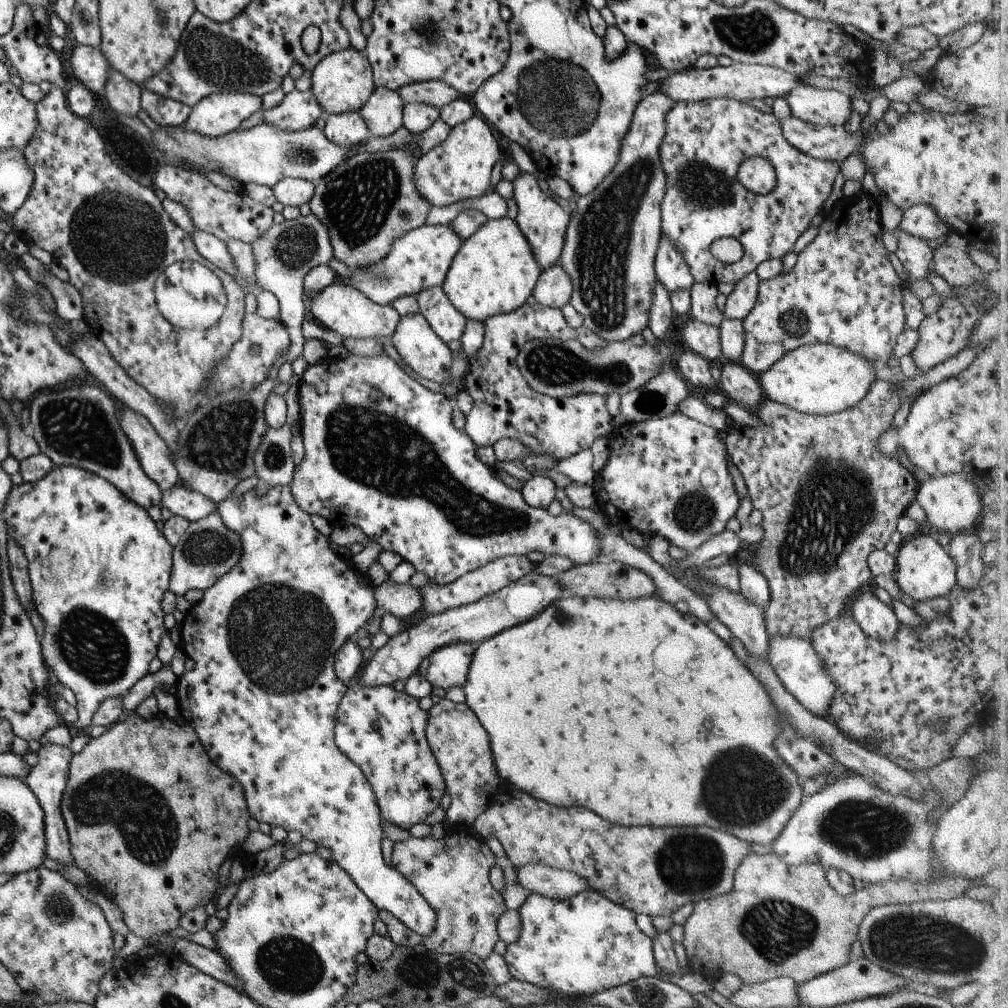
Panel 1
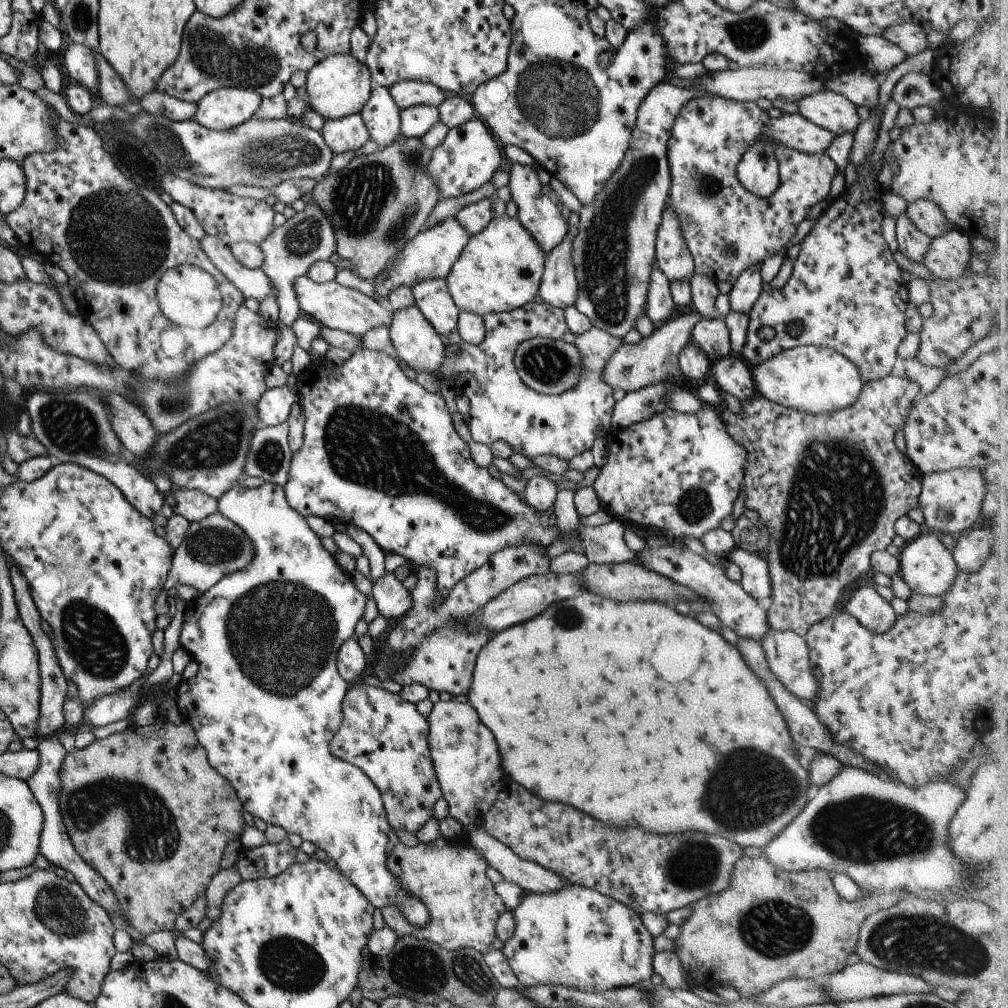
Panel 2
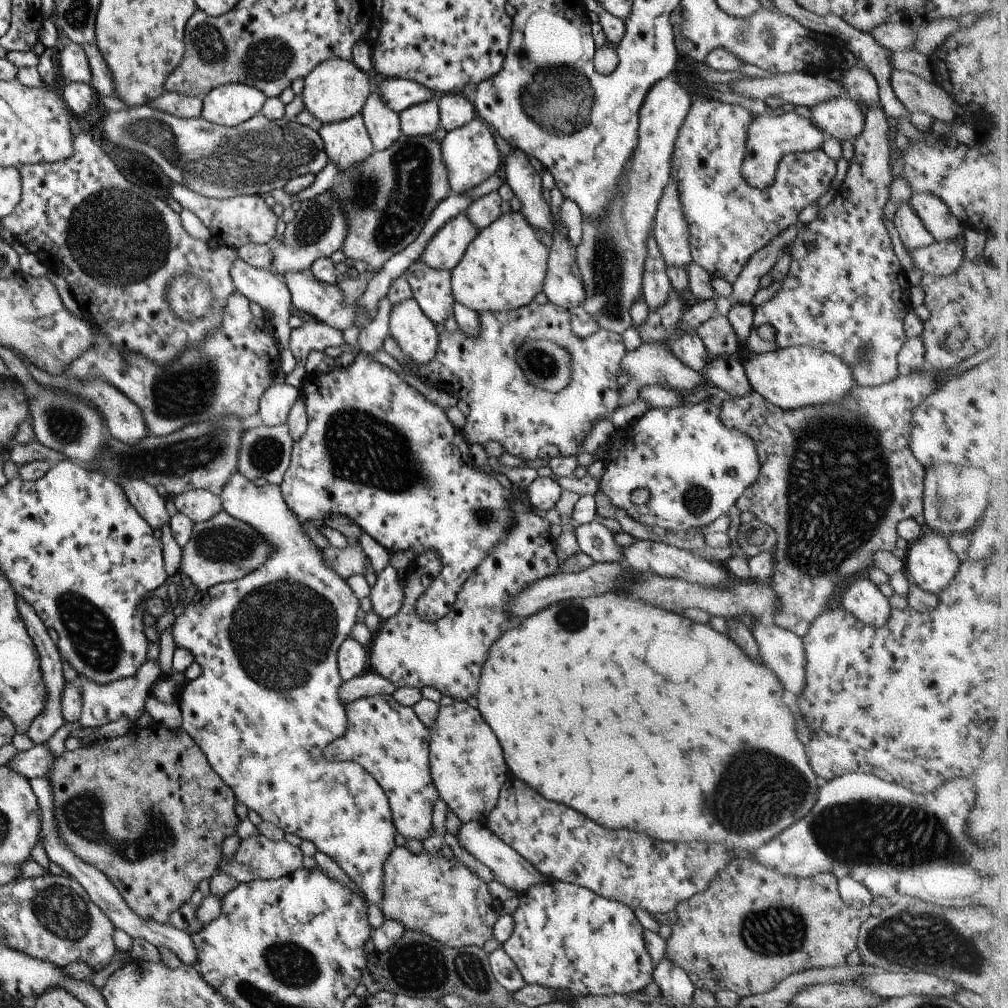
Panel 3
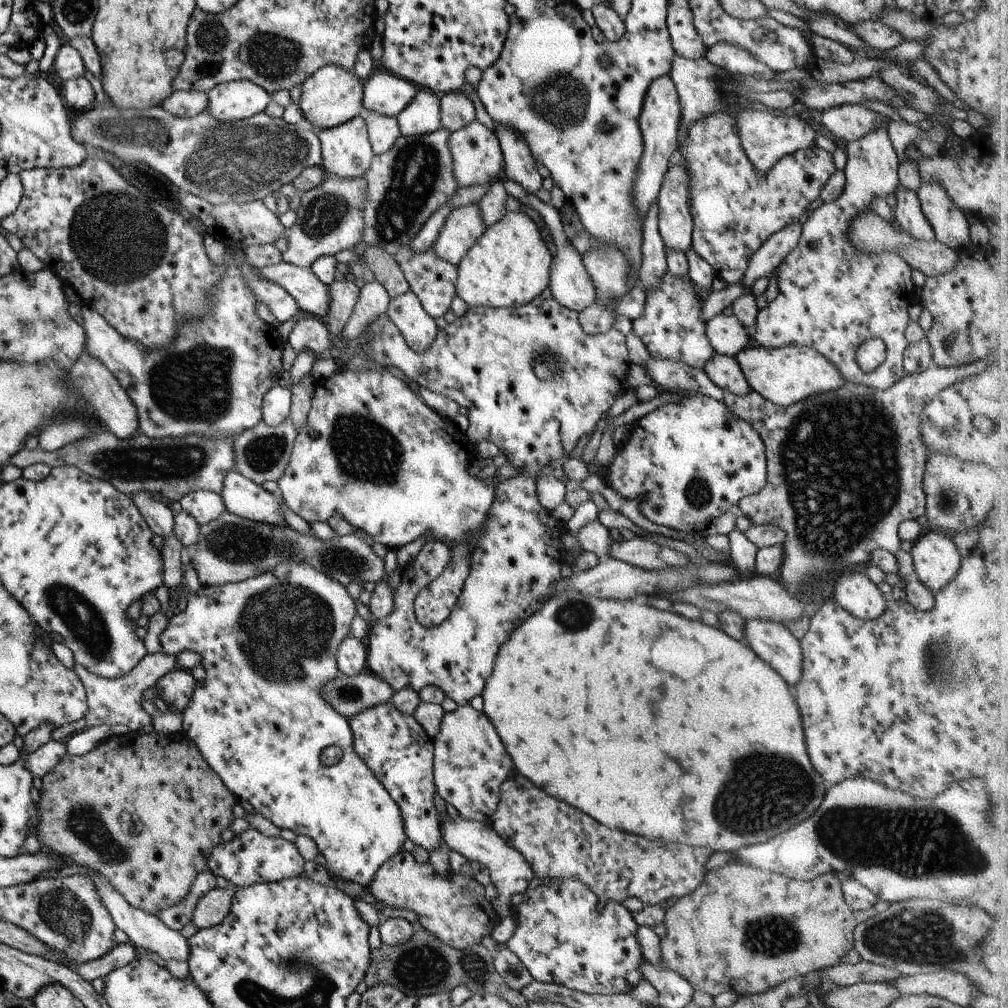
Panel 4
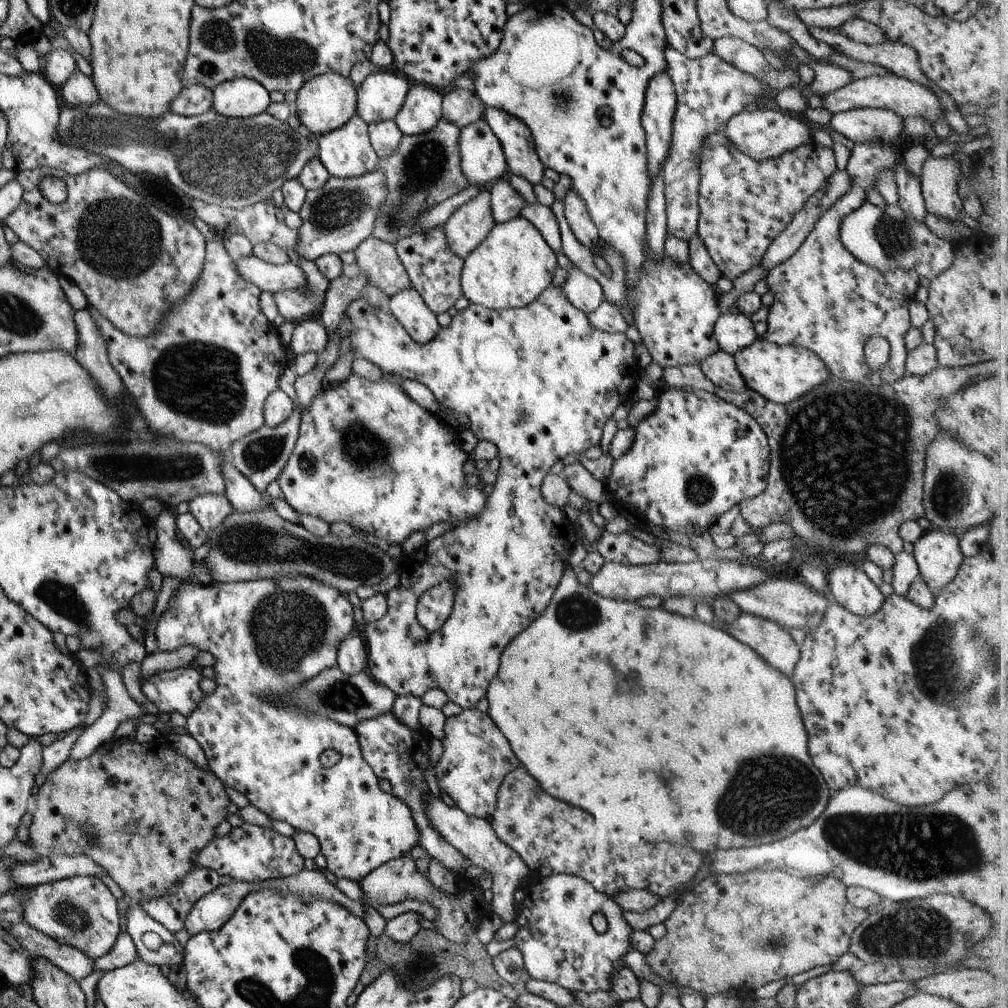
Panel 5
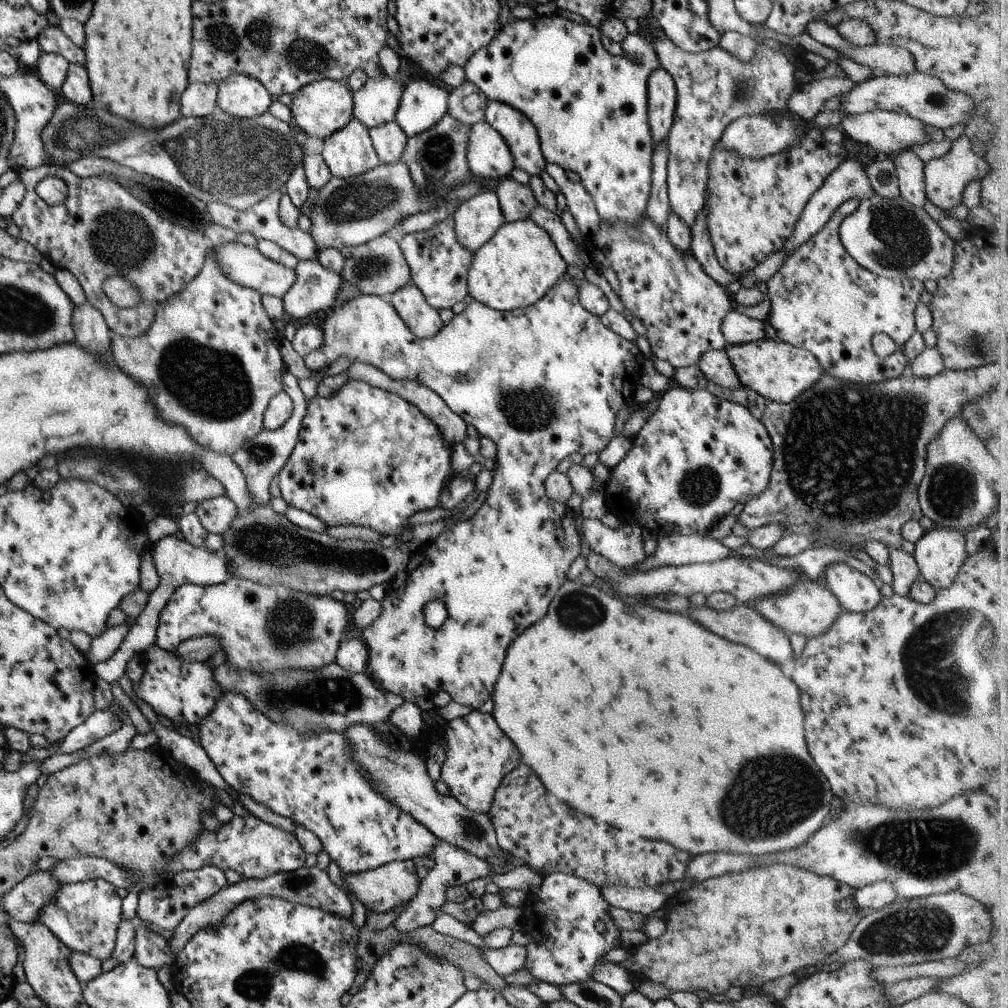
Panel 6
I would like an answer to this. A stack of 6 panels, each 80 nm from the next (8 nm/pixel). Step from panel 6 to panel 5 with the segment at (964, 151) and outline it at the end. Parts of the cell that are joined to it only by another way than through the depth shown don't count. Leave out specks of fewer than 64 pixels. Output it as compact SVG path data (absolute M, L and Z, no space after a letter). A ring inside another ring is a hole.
M952 155L925 158L917 178L927 213L959 221L962 200L957 196L957 178L960 175L959 162Z

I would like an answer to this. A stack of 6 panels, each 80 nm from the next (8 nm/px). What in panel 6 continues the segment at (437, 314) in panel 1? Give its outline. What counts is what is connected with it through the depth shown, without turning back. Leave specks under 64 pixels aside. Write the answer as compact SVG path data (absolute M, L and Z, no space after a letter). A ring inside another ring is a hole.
M447 216L445 220L433 224L427 230L423 229L397 238L399 250L409 268L410 283L421 292L425 302L433 310L451 309L453 304L464 301L465 296L468 296L467 268L473 253L465 250L455 240L452 216Z

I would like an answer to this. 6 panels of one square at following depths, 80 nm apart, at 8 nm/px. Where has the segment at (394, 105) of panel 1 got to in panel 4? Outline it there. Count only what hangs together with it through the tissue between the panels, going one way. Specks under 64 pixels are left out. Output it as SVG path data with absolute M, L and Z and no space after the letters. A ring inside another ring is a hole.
M363 111L361 117L365 122L368 142L374 155L388 152L400 136L396 118L370 111Z

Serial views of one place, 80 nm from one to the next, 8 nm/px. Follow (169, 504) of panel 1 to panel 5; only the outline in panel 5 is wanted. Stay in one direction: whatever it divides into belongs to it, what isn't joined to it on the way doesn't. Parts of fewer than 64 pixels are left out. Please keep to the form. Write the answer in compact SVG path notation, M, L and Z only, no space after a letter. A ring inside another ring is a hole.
M203 494L198 495L187 502L187 513L203 531L213 530L221 524L225 516L232 512L231 506L224 494Z

